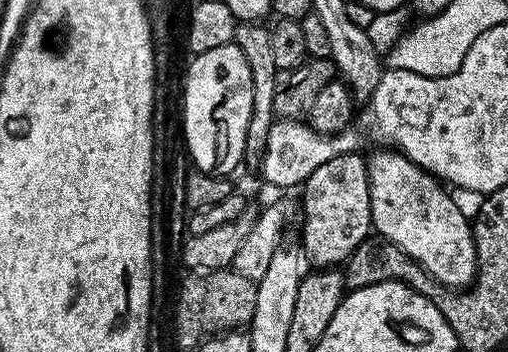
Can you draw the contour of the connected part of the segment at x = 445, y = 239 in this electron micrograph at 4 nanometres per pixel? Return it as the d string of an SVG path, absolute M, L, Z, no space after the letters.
M381 149L366 158L373 231L387 243L394 243L407 257L411 257L437 283L450 289L465 289L477 278L477 246L473 240L471 220L459 213L450 192L437 176L415 165L396 149Z

